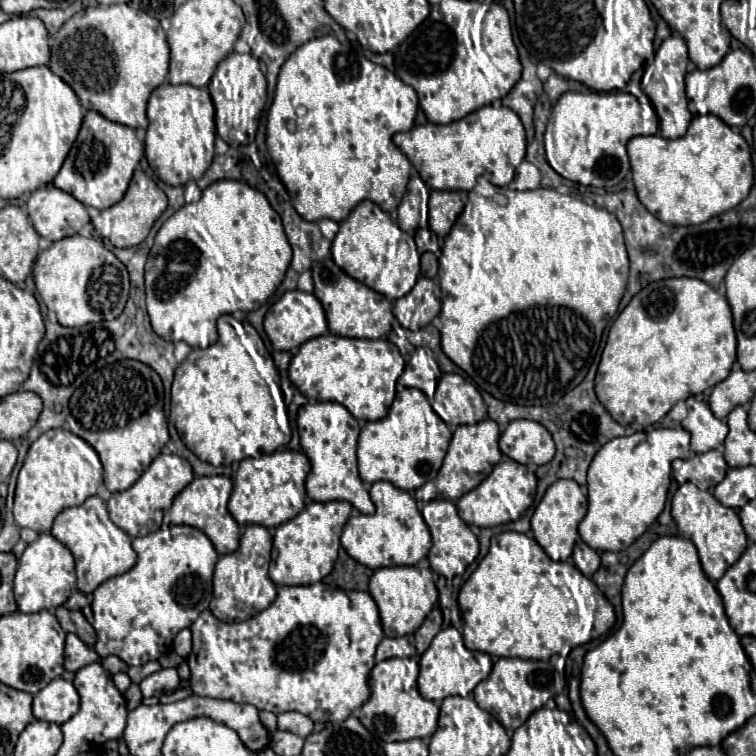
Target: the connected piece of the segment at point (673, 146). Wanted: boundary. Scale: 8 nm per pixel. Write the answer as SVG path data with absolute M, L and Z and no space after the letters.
M714 114L694 116L688 132L676 140L658 134L634 136L626 148L638 200L670 226L698 226L732 210L748 196L754 182L748 142Z

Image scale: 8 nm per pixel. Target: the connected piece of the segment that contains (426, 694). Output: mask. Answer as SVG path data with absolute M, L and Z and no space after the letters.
M448 626L434 636L430 648L420 658L418 692L422 694L422 698L432 702L442 702L448 696L470 696L476 684L488 678L490 670L492 670L490 656L480 652L478 660L476 654L464 646L462 634L454 626Z

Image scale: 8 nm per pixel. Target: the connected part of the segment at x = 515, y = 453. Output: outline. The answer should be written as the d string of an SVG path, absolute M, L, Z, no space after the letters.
M514 420L500 434L500 452L520 464L548 464L554 458L550 432L534 420Z

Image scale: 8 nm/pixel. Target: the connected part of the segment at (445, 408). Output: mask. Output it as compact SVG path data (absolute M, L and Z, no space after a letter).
M460 374L440 376L432 408L452 428L460 424L476 424L486 418L486 404L480 392Z

